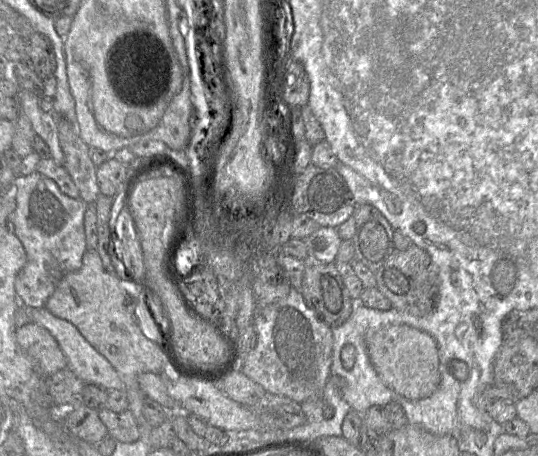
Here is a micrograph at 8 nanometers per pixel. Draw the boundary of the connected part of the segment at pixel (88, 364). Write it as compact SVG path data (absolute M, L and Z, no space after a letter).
M45 306L28 309L31 321L43 326L55 338L65 355L67 369L73 372L80 380L84 383L102 386L107 390L124 389L124 384L112 365L93 348L72 323L54 316Z

